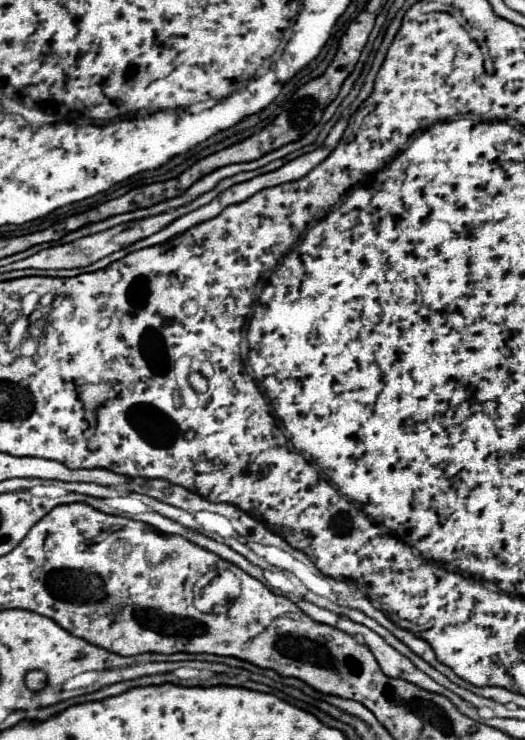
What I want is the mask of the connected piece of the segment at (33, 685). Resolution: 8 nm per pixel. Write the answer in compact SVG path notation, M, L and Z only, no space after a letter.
M29 670L27 672L27 676L25 676L25 684L27 684L27 688L31 688L31 690L41 690L43 686L45 686L45 673L39 672L39 670Z

